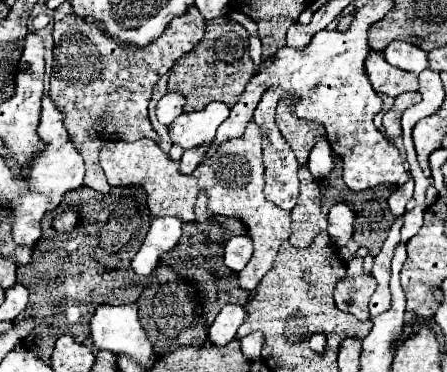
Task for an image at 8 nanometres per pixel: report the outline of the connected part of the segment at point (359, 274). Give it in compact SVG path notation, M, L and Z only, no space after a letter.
M351 255L347 261L347 273L335 285L335 305L341 311L355 315L361 321L369 319L369 299L377 289L377 281L363 271L363 257Z

